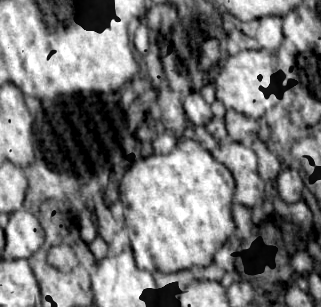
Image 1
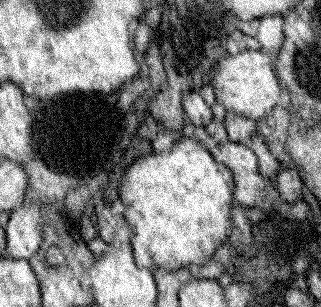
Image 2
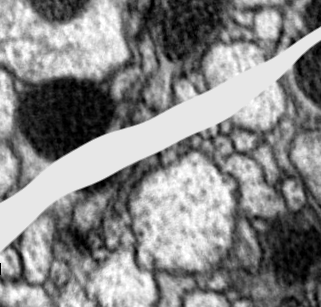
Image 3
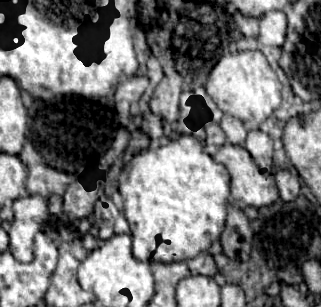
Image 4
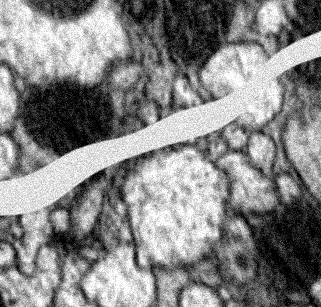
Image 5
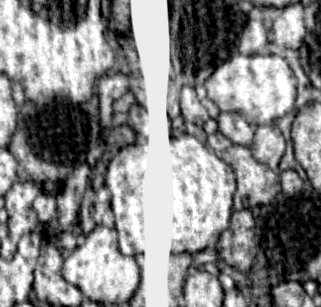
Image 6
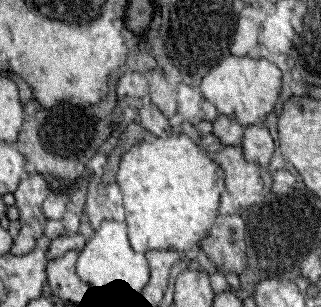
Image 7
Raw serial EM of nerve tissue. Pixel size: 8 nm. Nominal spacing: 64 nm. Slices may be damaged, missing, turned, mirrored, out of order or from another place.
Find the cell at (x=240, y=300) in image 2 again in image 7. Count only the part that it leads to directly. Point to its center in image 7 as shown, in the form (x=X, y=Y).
(x=227, y=305)

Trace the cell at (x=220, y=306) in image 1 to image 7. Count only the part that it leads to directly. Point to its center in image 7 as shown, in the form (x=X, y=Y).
(x=194, y=295)

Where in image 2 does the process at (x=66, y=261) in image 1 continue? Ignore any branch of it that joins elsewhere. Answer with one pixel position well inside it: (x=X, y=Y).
(x=54, y=256)

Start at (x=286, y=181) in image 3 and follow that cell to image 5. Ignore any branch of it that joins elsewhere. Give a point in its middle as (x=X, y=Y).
(x=289, y=191)

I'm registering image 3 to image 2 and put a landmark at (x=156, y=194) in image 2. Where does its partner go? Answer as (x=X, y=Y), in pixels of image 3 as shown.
(x=164, y=207)

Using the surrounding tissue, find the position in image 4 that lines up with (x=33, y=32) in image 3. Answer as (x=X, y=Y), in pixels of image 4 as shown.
(x=37, y=40)

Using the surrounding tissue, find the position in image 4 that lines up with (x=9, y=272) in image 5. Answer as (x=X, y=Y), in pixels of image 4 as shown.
(x=3, y=258)

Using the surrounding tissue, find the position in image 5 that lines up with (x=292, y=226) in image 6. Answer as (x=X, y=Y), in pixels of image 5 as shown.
(x=292, y=241)

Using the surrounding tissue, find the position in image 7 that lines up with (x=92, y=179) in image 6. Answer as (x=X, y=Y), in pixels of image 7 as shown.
(x=103, y=178)

